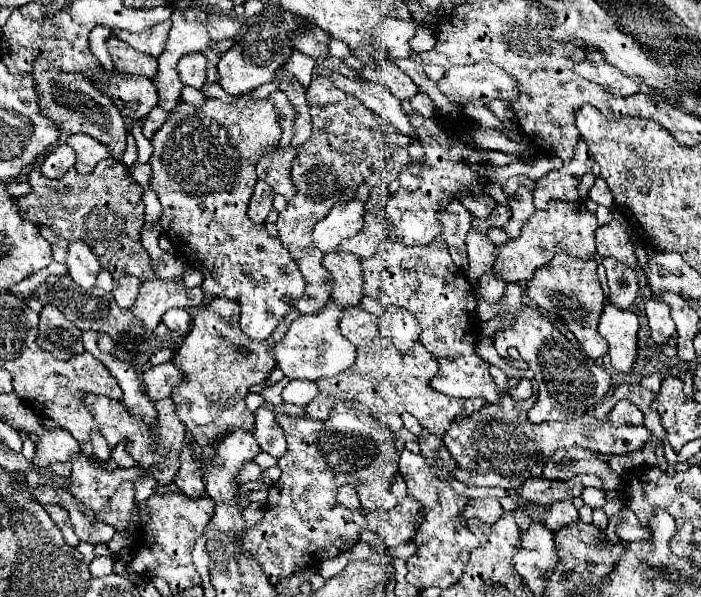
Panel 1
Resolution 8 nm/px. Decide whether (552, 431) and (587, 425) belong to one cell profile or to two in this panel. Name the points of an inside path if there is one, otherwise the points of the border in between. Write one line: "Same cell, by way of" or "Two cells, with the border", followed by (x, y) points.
Same cell, by way of (571, 436)

